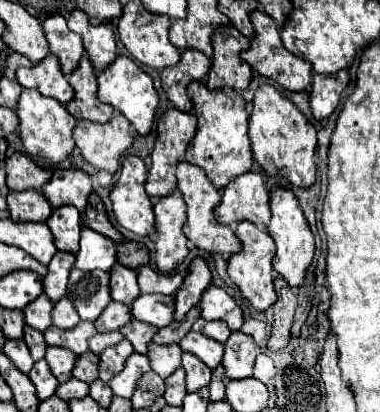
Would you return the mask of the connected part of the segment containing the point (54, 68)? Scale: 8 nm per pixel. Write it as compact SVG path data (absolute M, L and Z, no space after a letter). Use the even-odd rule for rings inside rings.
M49 54L43 62L35 64L33 68L19 68L17 80L23 88L39 90L43 96L55 98L63 106L73 98L73 86L61 72L59 58L53 54Z

